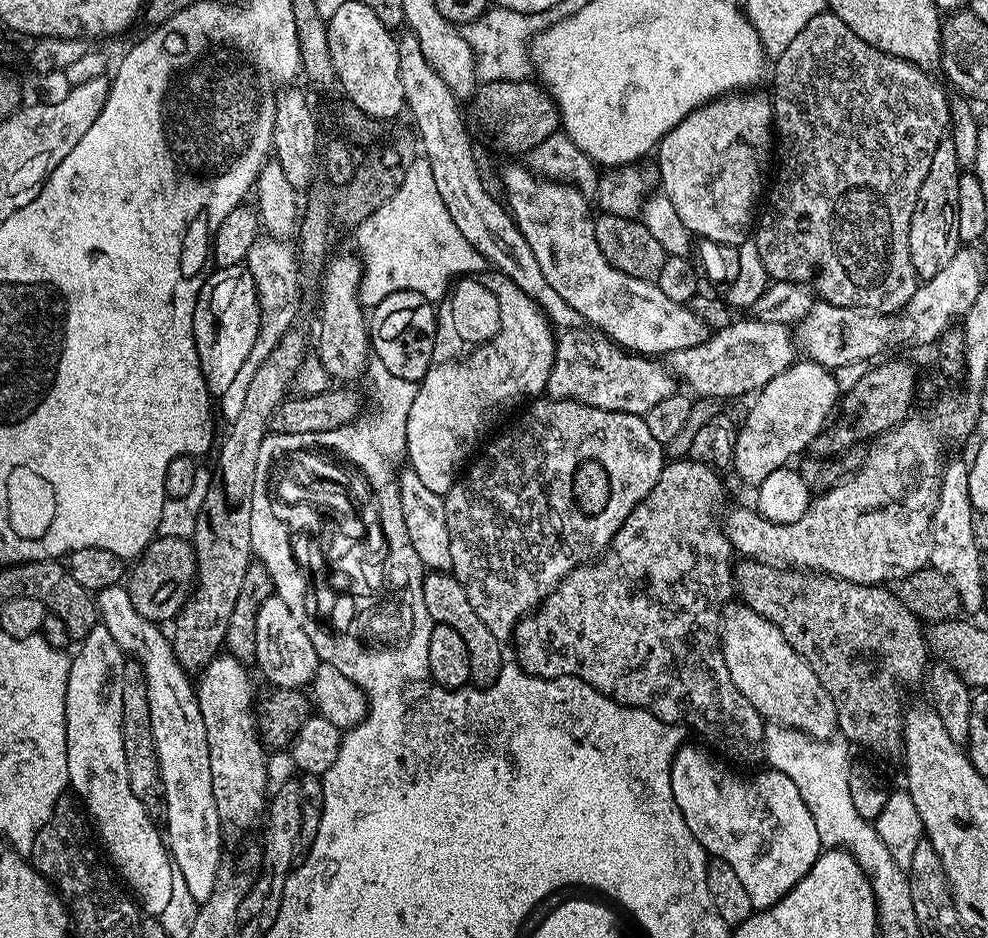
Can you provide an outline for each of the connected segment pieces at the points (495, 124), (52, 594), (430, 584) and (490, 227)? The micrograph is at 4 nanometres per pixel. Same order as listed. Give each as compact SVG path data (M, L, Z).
M531 79L484 82L474 93L476 120L480 128L504 152L527 154L546 142L560 128L560 107L552 101L548 89Z
M35 560L29 564L13 564L8 566L8 574L4 574L4 596L12 598L38 598L51 615L62 618L69 637L73 641L83 641L90 630L98 623L98 613L93 597L68 573L67 567L56 560Z
M432 570L424 577L422 598L425 599L426 609L434 624L454 626L458 634L466 641L466 650L470 654L471 683L476 686L493 684L498 674L504 668L506 657L502 649L502 641L494 638L492 631L487 628L486 622L474 614L474 606L470 606L470 598L466 598L466 590L456 580L455 576L444 570Z
M411 34L401 35L398 40L398 74L402 78L407 111L412 111L412 120L420 131L418 140L422 145L423 159L428 160L430 170L434 170L438 194L442 194L442 202L446 202L446 210L450 210L454 226L462 230L462 238L466 238L466 242L478 250L481 260L518 286L518 290L525 292L543 310L549 324L560 330L581 327L578 310L574 310L574 306L565 302L554 286L542 278L538 258L534 258L534 250L530 250L526 238L522 238L511 212L488 193L480 177L480 168L476 165L476 152L472 149L468 128L460 117L461 101L449 90L446 82L442 82L442 74L438 74L438 70L426 62L426 54L422 54L418 38Z

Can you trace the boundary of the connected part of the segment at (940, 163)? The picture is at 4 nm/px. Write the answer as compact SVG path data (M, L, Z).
M950 138L940 140L938 150L934 150L934 158L930 158L930 170L922 182L922 190L918 190L918 202L910 218L910 262L921 281L940 273L962 246L958 234L958 182L961 171L954 142Z

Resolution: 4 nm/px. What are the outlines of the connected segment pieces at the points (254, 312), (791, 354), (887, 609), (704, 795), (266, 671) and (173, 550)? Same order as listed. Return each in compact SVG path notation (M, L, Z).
M235 264L209 271L194 306L194 342L196 347L200 349L202 374L209 393L213 397L219 398L223 392L230 391L232 380L239 378L244 363L257 351L255 339L259 334L259 328L259 296L256 293L254 278L251 277L248 267L245 267L244 264Z
M733 319L730 326L715 329L706 342L668 354L666 362L671 375L677 381L685 380L693 388L691 391L705 400L732 402L744 398L742 396L747 392L759 393L766 382L770 382L770 378L782 374L793 364L798 356L798 348L789 325L747 319Z
M747 558L735 565L734 588L750 610L782 630L782 638L818 674L818 682L834 702L839 735L849 745L899 757L904 743L904 695L925 679L930 653L921 619L899 601L895 591Z
M691 742L676 751L670 770L670 786L674 802L690 826L690 834L702 845L709 857L730 862L734 874L742 881L753 909L774 906L794 887L792 880L792 836L784 836L784 779L786 774L775 770L760 772L757 776L739 776L736 772L724 772L723 763L716 764L717 757L711 751L703 752Z
M275 594L268 596L266 602L262 602L256 615L254 664L260 667L261 674L272 683L273 689L293 690L300 690L309 685L316 673L316 667L321 664L307 636L307 627L295 618L295 614L287 608L286 602L282 602L282 598Z
M157 535L146 551L135 561L126 587L130 594L130 602L134 602L134 610L142 614L142 618L157 622L175 621L182 606L192 594L196 582L196 551L192 549L191 539L170 538Z

